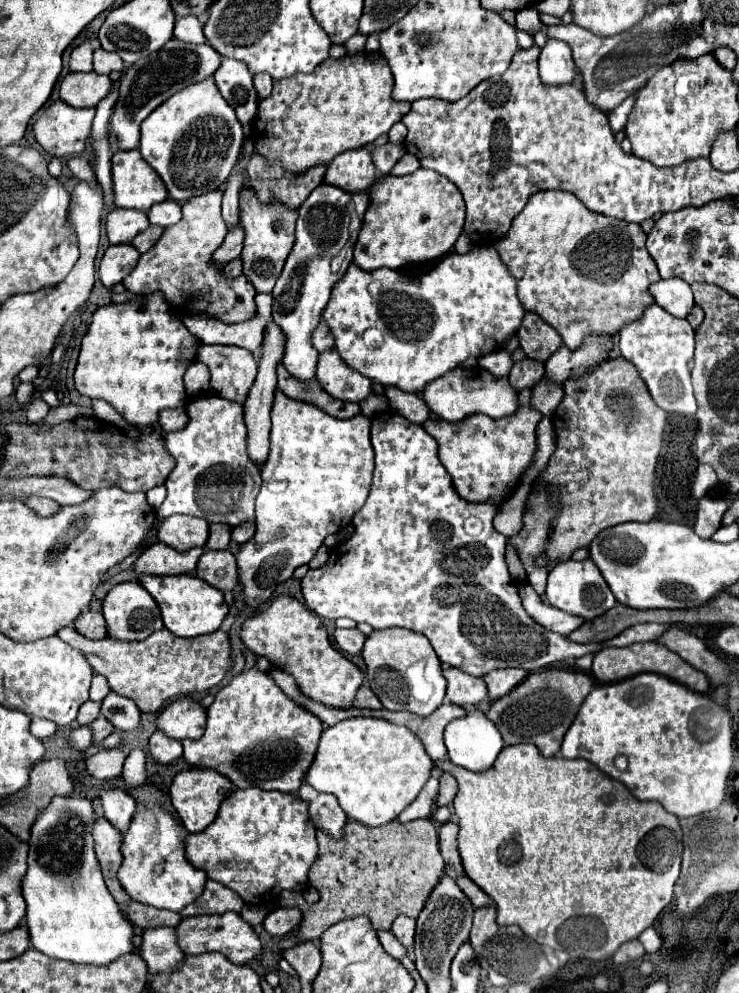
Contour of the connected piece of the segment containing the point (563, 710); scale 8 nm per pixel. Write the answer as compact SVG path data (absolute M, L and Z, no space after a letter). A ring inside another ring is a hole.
M564 669L534 671L510 695L490 703L486 717L502 733L504 745L532 743L540 749L544 757L554 757L560 751L562 737L572 725L580 709L580 703L586 699L592 687L594 687L594 681L584 671L564 671Z

